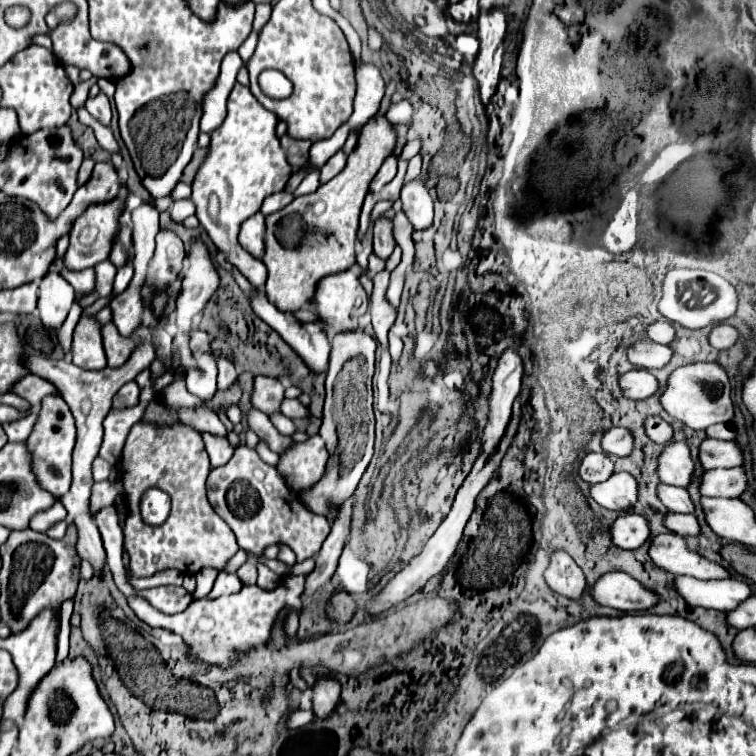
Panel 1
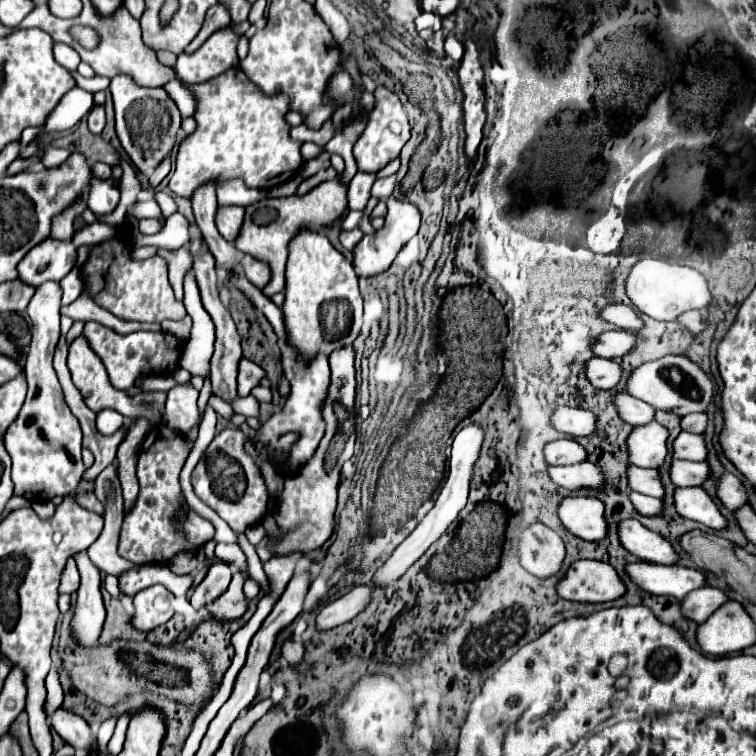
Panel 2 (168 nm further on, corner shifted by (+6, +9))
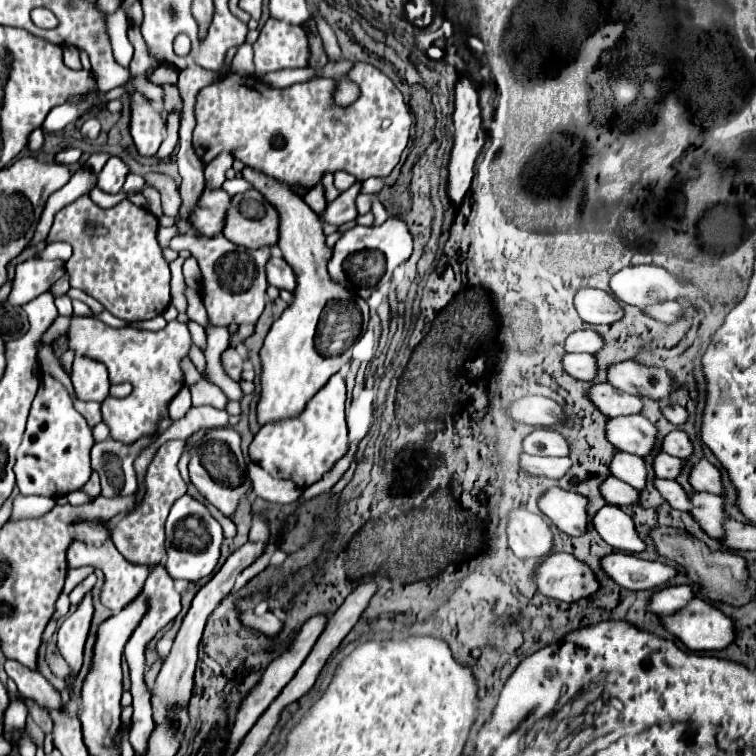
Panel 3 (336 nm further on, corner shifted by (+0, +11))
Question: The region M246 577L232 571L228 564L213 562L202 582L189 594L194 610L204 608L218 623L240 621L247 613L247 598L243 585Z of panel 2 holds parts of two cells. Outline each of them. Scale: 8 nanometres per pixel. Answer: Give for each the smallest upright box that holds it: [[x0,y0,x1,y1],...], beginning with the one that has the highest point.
[[189,561,234,611],[203,572,248,623]]

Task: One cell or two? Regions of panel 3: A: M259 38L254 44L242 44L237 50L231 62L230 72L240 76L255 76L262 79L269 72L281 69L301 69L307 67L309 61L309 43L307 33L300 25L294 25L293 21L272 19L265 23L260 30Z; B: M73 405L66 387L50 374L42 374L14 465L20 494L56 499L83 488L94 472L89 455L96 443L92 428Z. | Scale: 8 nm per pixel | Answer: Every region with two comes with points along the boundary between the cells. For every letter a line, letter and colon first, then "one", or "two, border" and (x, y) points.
A: two, border (252, 45), (252, 60), (254, 75)
B: one

